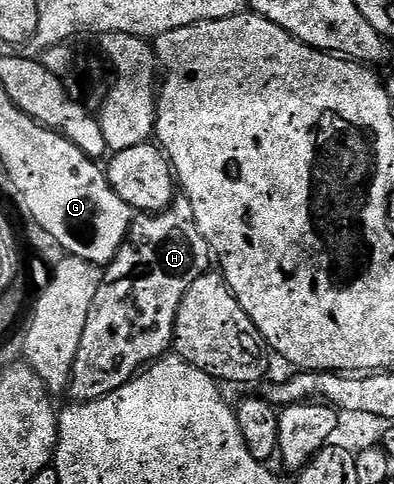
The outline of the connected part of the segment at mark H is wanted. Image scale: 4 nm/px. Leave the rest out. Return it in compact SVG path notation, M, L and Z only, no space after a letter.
M185 195L176 196L171 206L163 209L160 213L148 213L136 216L131 222L131 234L127 236L127 242L119 248L117 255L111 260L110 265L102 270L99 287L95 290L95 298L89 307L89 319L85 319L85 331L81 335L81 347L77 351L75 360L70 362L69 365L69 369L71 369L70 400L75 403L82 403L85 401L95 401L98 397L109 395L113 391L125 387L125 383L129 383L133 378L139 376L151 362L159 360L160 357L168 356L169 350L172 348L175 340L175 320L177 319L177 311L181 307L181 299L185 299L185 291L189 291L191 284L197 279L201 279L201 275L209 272L212 265L213 254L211 246L207 244L207 241L201 235L201 231L195 222L193 207Z

